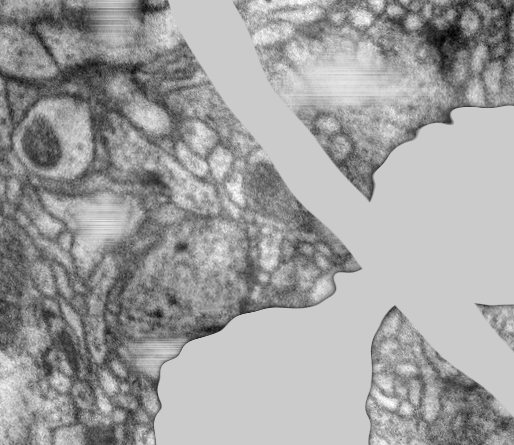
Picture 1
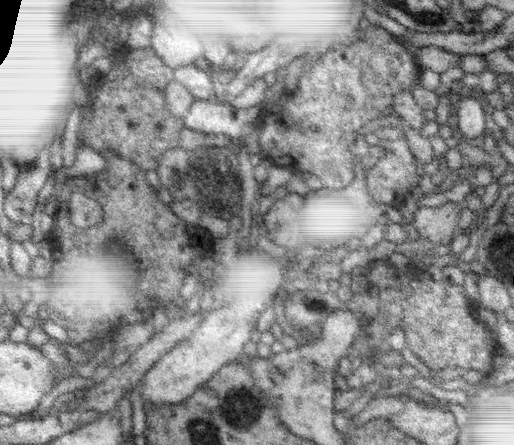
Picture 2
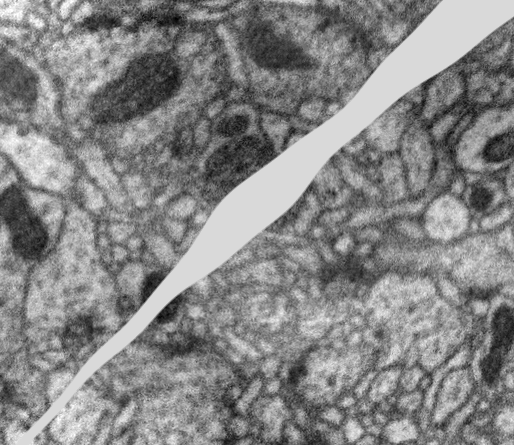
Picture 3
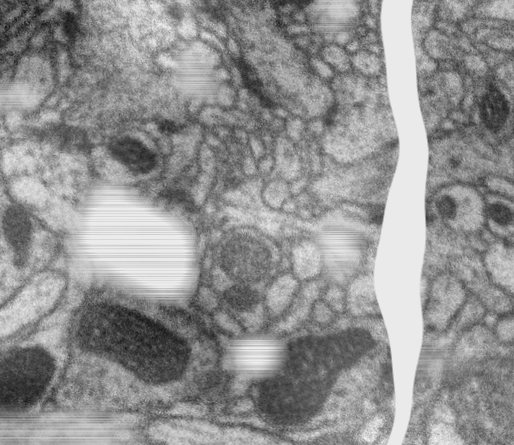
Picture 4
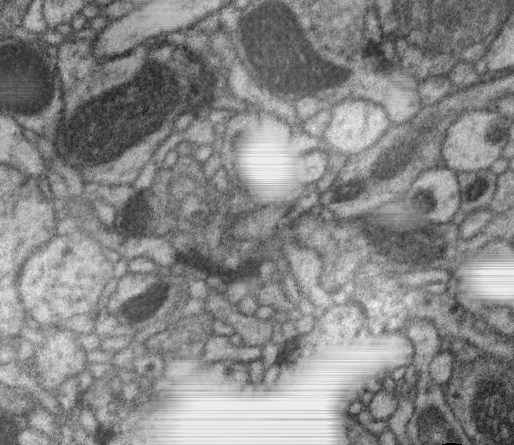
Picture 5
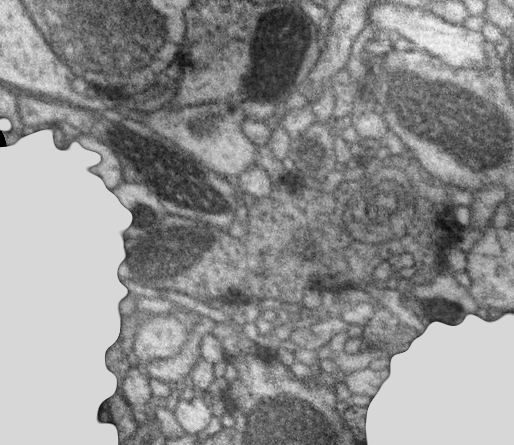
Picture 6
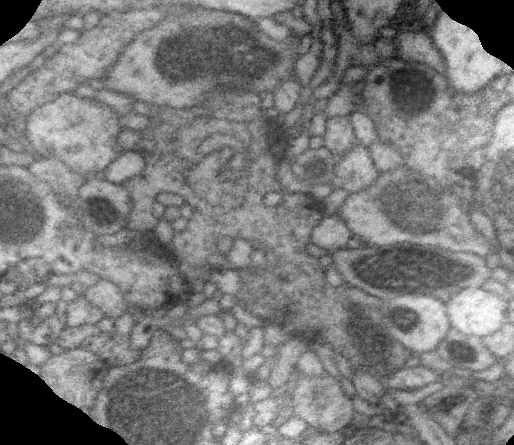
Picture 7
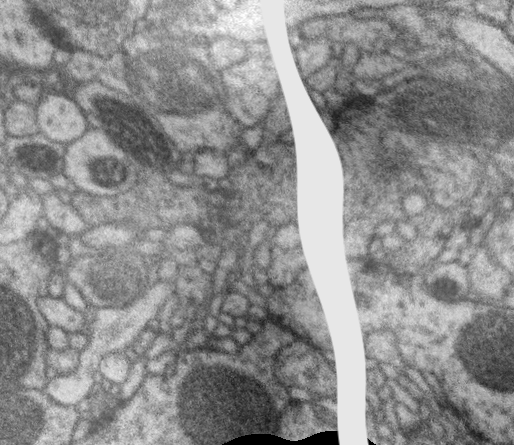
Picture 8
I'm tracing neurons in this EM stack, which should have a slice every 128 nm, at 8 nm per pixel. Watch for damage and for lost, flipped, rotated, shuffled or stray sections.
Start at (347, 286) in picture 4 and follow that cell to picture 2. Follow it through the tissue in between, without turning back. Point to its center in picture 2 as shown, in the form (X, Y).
(177, 43)

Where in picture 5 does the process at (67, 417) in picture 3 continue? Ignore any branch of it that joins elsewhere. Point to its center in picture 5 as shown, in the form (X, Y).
(60, 357)

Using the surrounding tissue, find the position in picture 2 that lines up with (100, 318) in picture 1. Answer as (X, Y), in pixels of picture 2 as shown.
(366, 37)

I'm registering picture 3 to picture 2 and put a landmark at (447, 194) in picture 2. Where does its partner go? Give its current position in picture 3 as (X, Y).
(314, 425)

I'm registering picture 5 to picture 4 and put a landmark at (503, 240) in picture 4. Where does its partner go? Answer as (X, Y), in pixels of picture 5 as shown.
(466, 164)

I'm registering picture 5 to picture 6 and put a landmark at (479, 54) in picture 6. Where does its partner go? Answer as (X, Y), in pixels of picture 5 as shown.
(77, 59)

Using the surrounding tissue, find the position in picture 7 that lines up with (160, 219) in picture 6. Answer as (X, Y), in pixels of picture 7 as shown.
(394, 313)

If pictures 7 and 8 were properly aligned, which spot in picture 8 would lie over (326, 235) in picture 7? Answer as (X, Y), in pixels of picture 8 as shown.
(216, 160)

